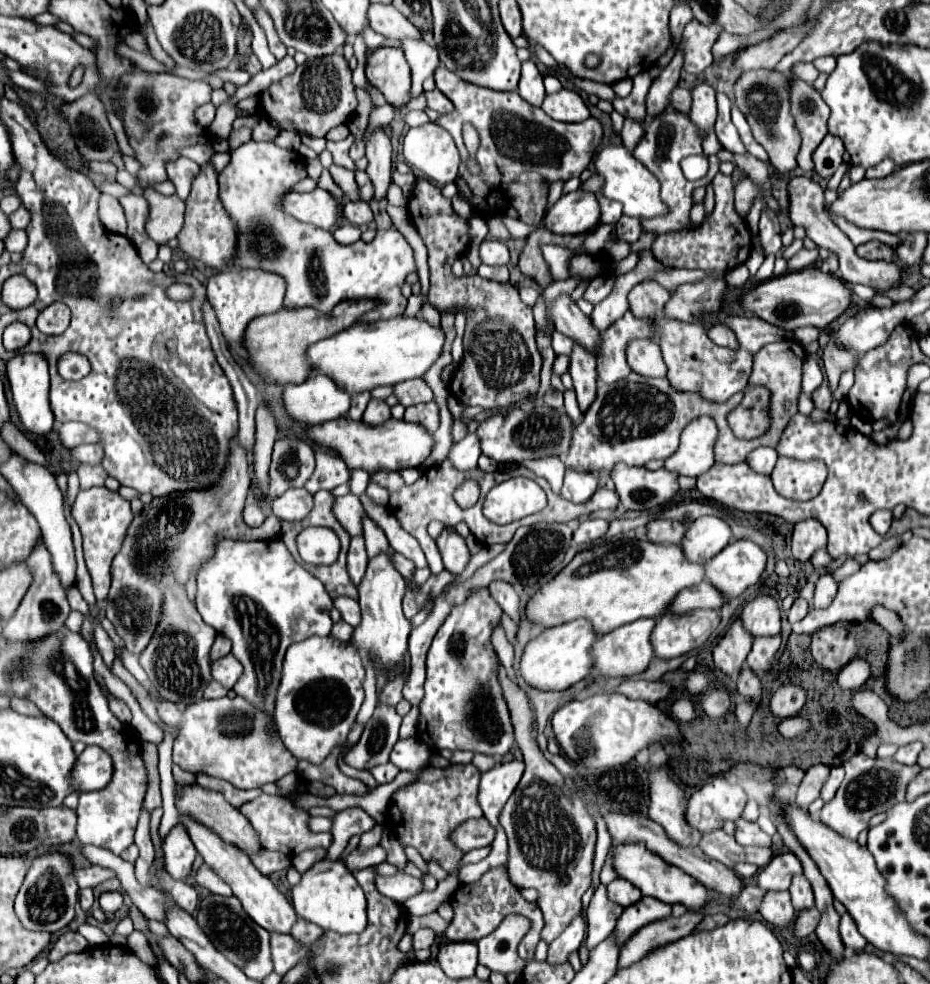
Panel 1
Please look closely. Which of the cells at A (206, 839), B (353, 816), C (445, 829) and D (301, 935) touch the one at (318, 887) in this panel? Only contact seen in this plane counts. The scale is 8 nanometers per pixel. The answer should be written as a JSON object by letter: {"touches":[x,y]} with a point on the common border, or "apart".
{"A":{"touches":[294,906]},"B":{"touches":[332,860]},"C":"apart","D":{"touches":[312,923]}}

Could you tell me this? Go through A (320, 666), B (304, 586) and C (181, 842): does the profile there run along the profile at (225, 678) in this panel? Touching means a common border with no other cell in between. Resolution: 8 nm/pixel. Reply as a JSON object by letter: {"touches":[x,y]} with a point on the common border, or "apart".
{"A":"apart","B":{"touches":[241,665]},"C":"apart"}

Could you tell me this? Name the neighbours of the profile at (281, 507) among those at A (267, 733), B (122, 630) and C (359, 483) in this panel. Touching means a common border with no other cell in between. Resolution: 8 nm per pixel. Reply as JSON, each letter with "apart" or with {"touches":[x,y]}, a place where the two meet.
{"A":"apart","B":{"touches":[276,516]},"C":"apart"}

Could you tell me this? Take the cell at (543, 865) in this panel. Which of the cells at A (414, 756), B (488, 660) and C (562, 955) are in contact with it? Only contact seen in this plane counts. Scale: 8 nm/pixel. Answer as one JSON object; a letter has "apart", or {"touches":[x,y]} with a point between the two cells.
{"A":"apart","B":{"touches":[506,704]},"C":{"touches":[566,927]}}

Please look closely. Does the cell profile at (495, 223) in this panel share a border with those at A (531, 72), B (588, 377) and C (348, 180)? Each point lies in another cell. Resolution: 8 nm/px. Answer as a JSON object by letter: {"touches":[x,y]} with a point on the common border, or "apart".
{"A":{"touches":[525,100]},"B":"apart","C":"apart"}

